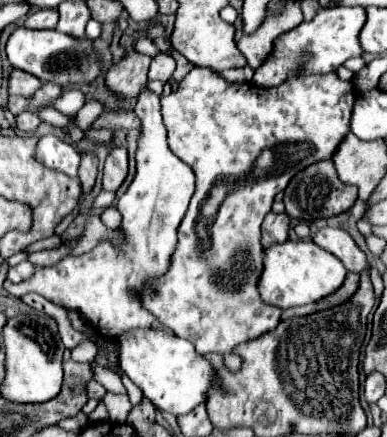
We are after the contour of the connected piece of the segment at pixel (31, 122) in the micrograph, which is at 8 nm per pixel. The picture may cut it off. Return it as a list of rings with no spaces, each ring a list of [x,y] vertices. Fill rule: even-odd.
[[[20,113],[16,115],[16,127],[20,131],[34,131],[40,125],[40,117],[36,113]]]

